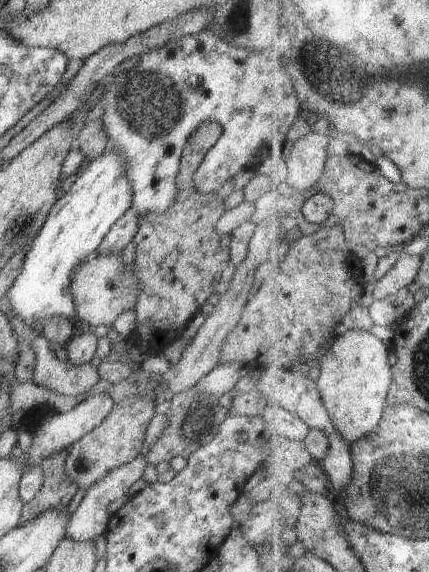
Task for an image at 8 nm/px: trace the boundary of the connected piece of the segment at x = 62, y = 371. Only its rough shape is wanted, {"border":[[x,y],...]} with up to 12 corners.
{"border":[[34,339],[32,381],[56,394],[86,397],[100,379],[90,364],[59,361]]}

